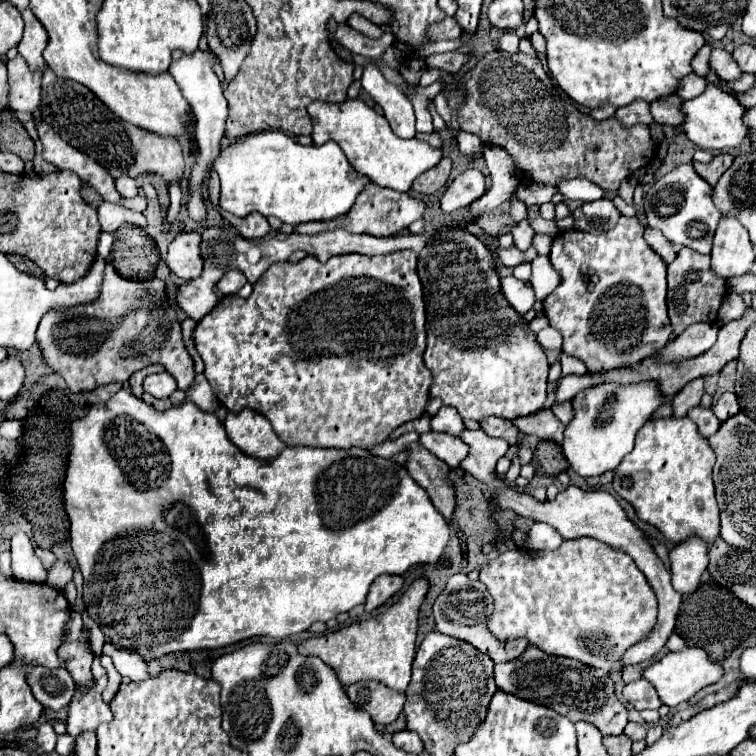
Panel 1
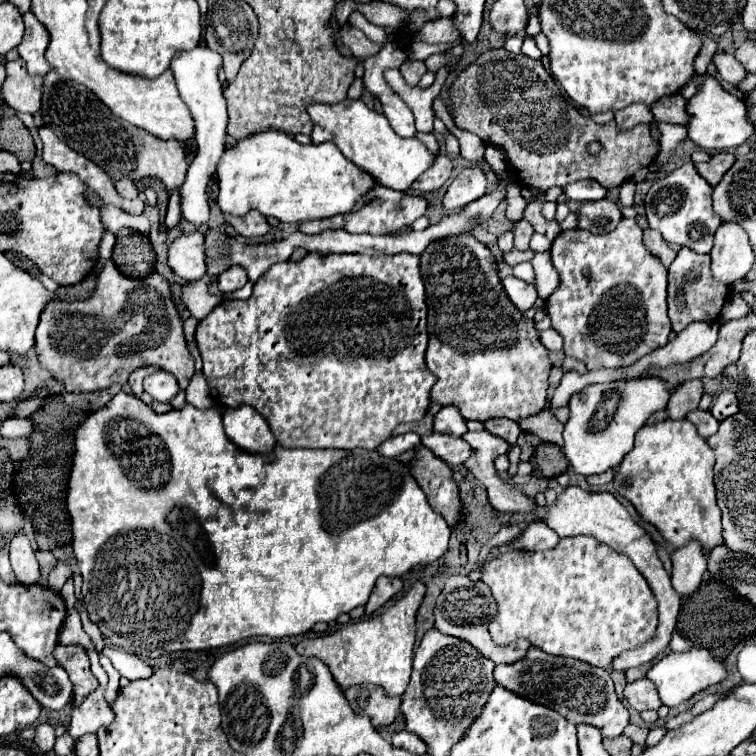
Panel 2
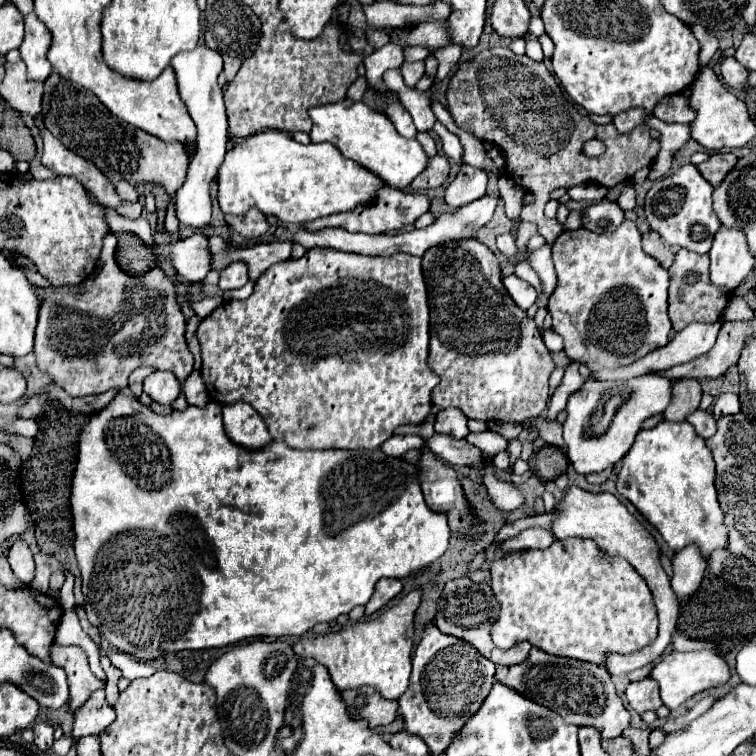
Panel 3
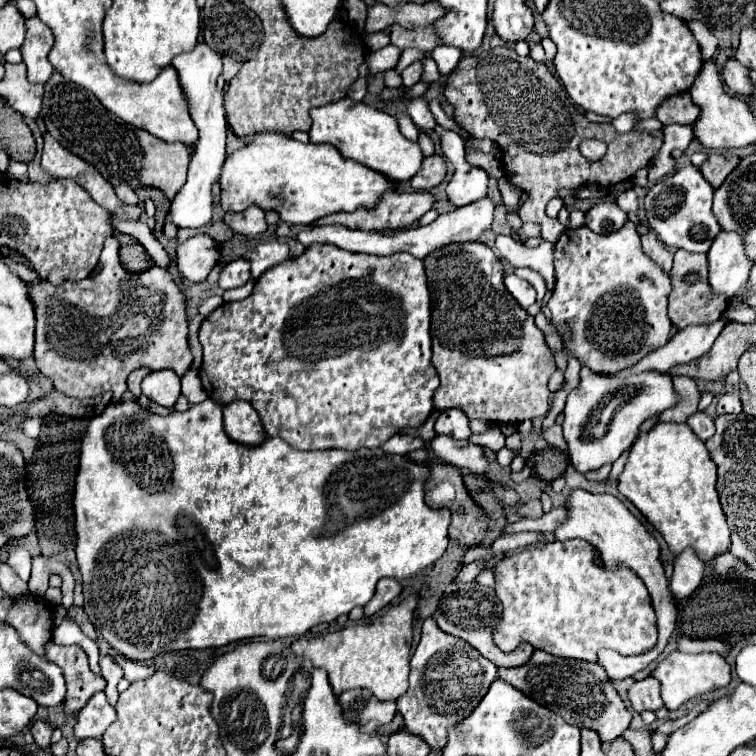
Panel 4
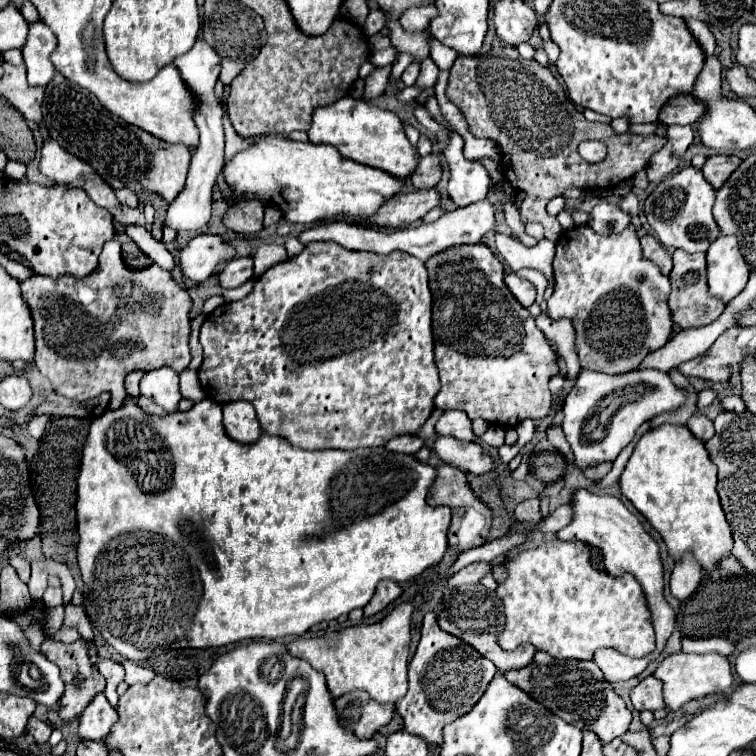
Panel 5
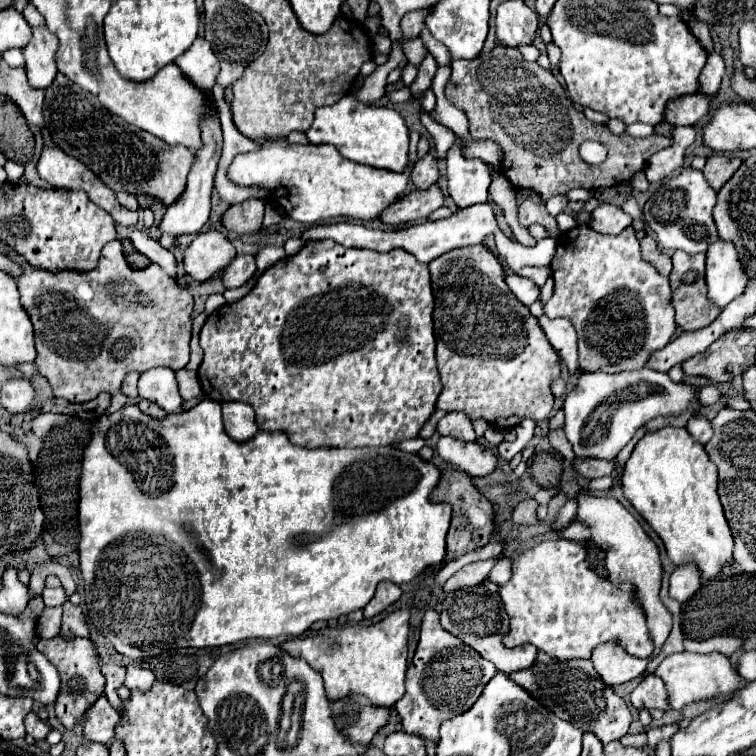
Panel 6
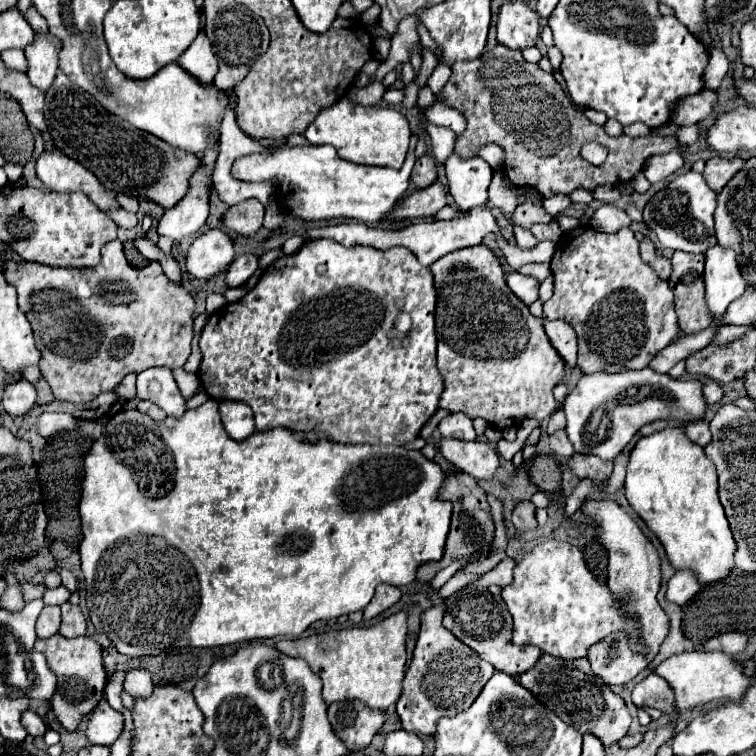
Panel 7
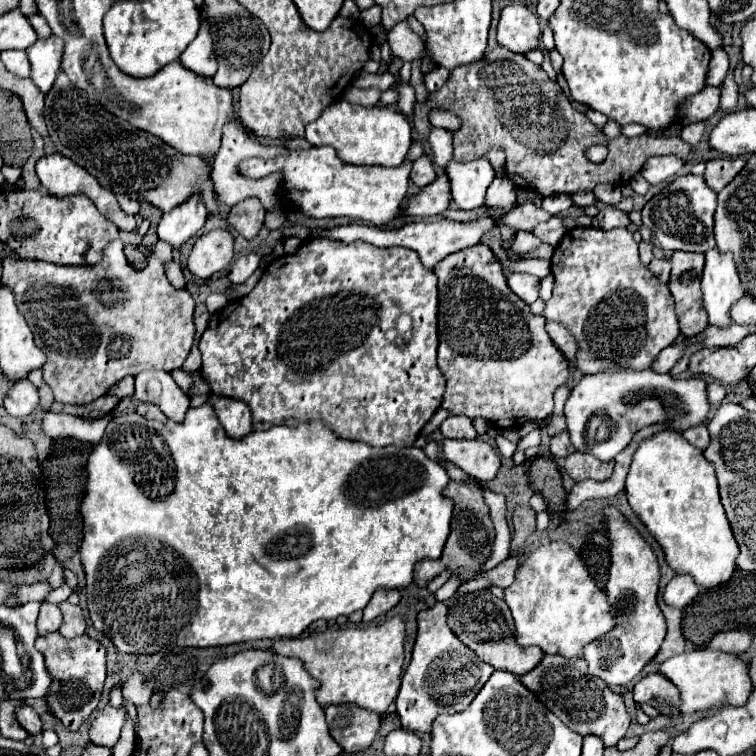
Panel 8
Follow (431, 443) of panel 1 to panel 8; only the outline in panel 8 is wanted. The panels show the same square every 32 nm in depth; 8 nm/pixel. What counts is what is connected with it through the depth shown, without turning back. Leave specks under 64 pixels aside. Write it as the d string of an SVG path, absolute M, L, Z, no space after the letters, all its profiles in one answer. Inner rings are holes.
M482 438L474 440L444 440L442 454L448 462L456 464L470 476L482 482L490 482L496 478L500 468L498 450Z

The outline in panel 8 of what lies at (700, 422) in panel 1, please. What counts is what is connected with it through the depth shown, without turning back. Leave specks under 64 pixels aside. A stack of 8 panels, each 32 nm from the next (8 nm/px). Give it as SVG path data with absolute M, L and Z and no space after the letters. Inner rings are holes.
M702 424L702 428L690 428L688 432L684 432L684 438L686 438L692 446L696 446L696 448L700 448L700 450L706 450L708 444L710 444L710 436L708 436L708 430L706 430L704 424Z

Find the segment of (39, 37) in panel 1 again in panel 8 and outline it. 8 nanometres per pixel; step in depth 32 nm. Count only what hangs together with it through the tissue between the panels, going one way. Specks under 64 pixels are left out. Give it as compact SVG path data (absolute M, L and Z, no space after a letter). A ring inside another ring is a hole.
M50 36L48 40L38 40L32 48L26 50L30 66L32 66L32 82L48 94L62 64L64 56L64 40L58 36Z

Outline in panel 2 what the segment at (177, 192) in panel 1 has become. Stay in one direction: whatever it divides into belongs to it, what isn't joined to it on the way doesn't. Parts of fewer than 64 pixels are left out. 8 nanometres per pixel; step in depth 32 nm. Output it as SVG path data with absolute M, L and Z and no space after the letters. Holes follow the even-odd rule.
M178 190L170 194L170 204L168 204L168 212L166 212L166 228L174 230L180 224L180 204L178 204L180 196Z

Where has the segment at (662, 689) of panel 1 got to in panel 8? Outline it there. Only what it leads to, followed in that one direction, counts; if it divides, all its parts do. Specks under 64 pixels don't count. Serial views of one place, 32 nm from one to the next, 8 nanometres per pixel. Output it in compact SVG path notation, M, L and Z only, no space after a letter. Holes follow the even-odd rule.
M698 648L692 652L672 656L660 666L660 672L668 676L668 680L672 680L680 690L682 694L680 710L684 714L704 714L712 708L744 706L752 692L750 666L736 654L728 654L712 648Z

